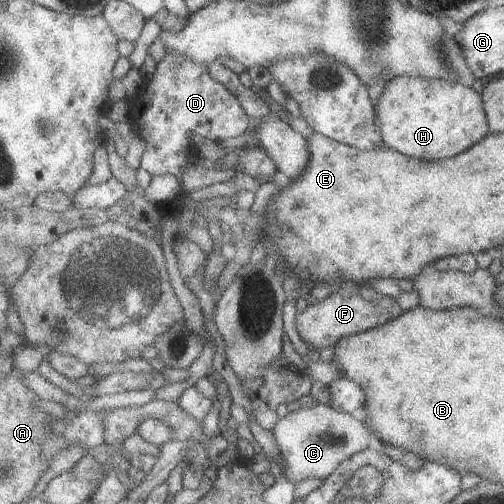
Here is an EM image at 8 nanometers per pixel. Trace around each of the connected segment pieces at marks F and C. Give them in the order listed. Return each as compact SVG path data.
M368 284L356 290L345 286L335 290L322 301L307 306L302 313L296 315L295 326L303 341L311 342L315 348L329 348L335 347L346 336L377 328L399 318L403 313L403 308L395 297L382 294Z
M326 404L291 406L287 414L279 417L275 428L277 446L284 460L282 474L291 482L317 478L321 482L340 467L341 462L358 452L381 448L380 438L363 421L355 420L348 412L336 411Z

